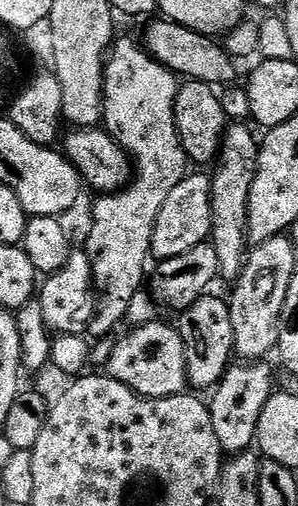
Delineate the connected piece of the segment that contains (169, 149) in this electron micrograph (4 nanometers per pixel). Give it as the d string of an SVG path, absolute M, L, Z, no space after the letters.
M121 37L113 42L106 58L102 84L102 125L114 138L114 142L130 156L132 176L126 188L97 198L98 202L94 205L94 222L91 223L90 234L84 242L86 253L94 262L96 308L88 330L89 336L94 339L109 338L109 333L118 324L126 321L129 303L143 288L148 277L146 261L151 260L150 244L152 231L156 227L156 215L160 215L160 207L164 207L164 199L168 199L169 193L176 188L176 183L188 176L188 158L182 149L174 122L174 100L178 94L179 78L171 69L150 56L139 42L137 45L132 38Z

